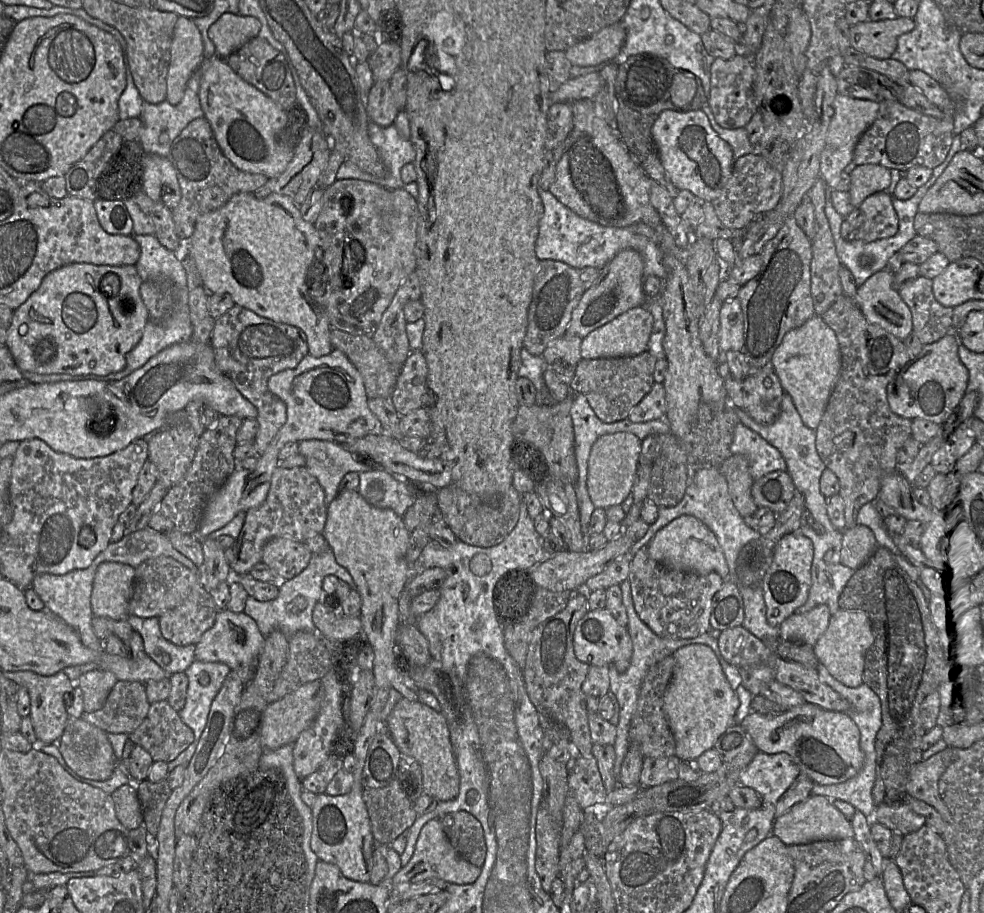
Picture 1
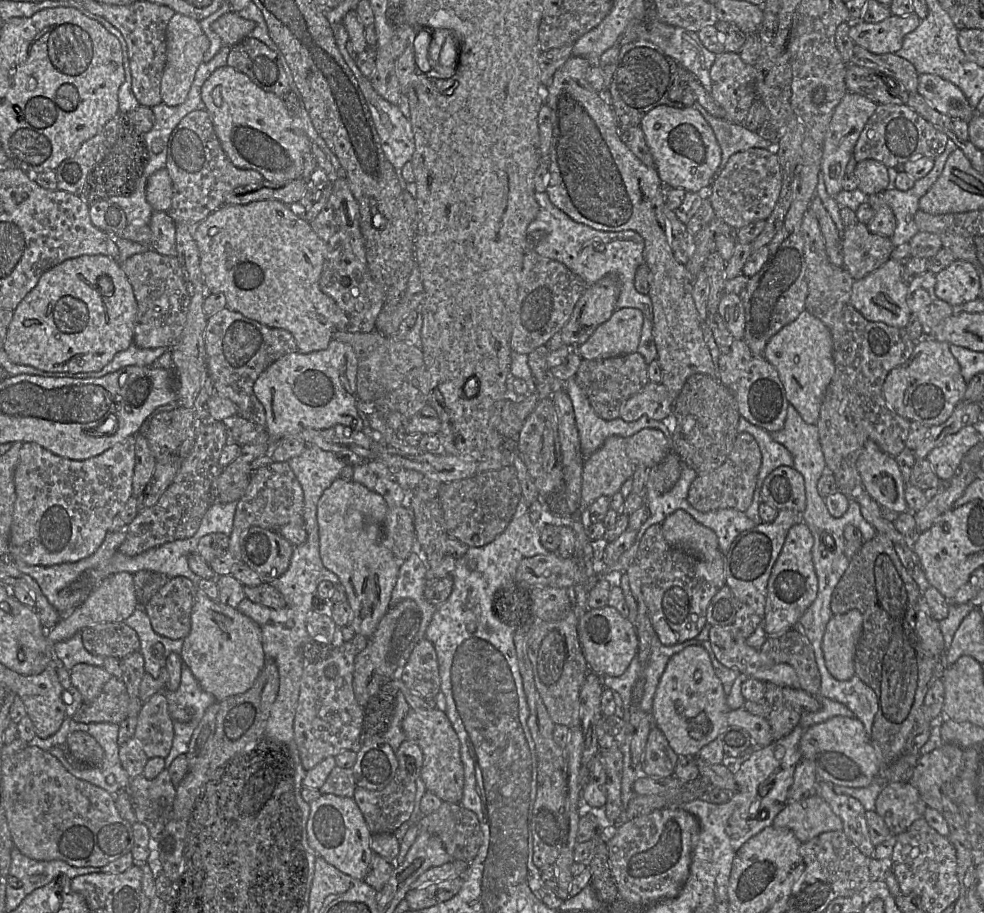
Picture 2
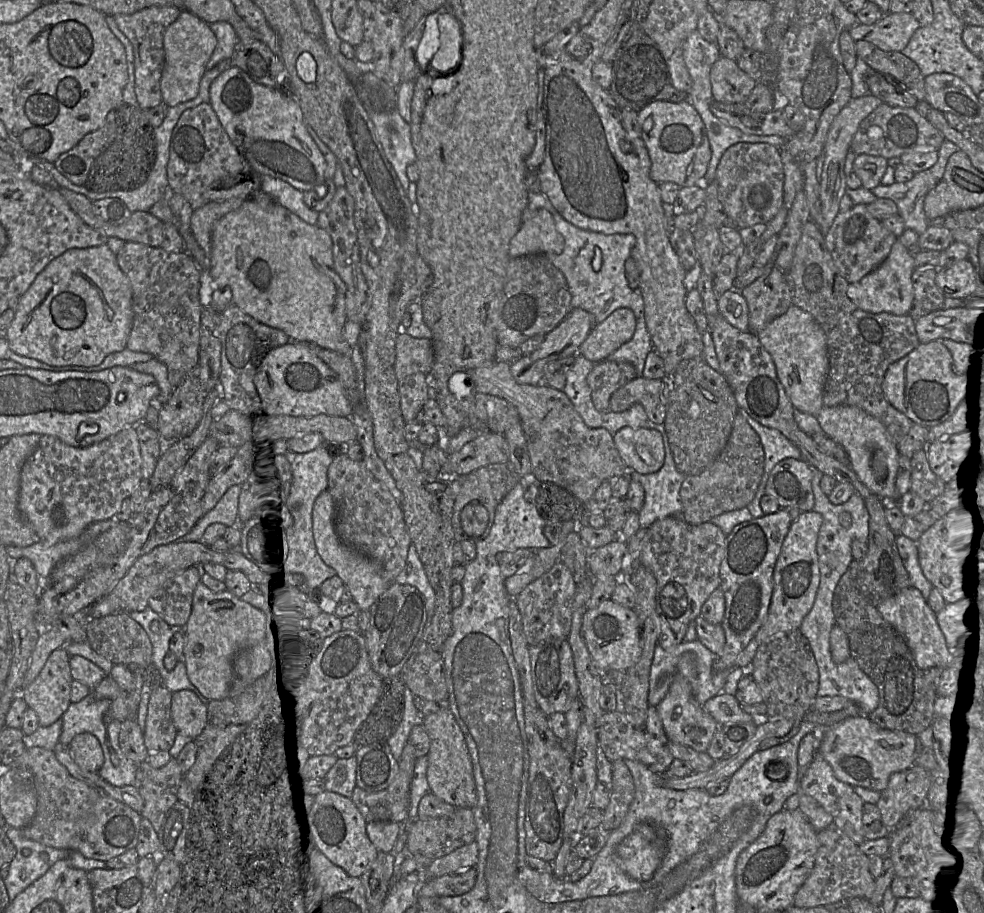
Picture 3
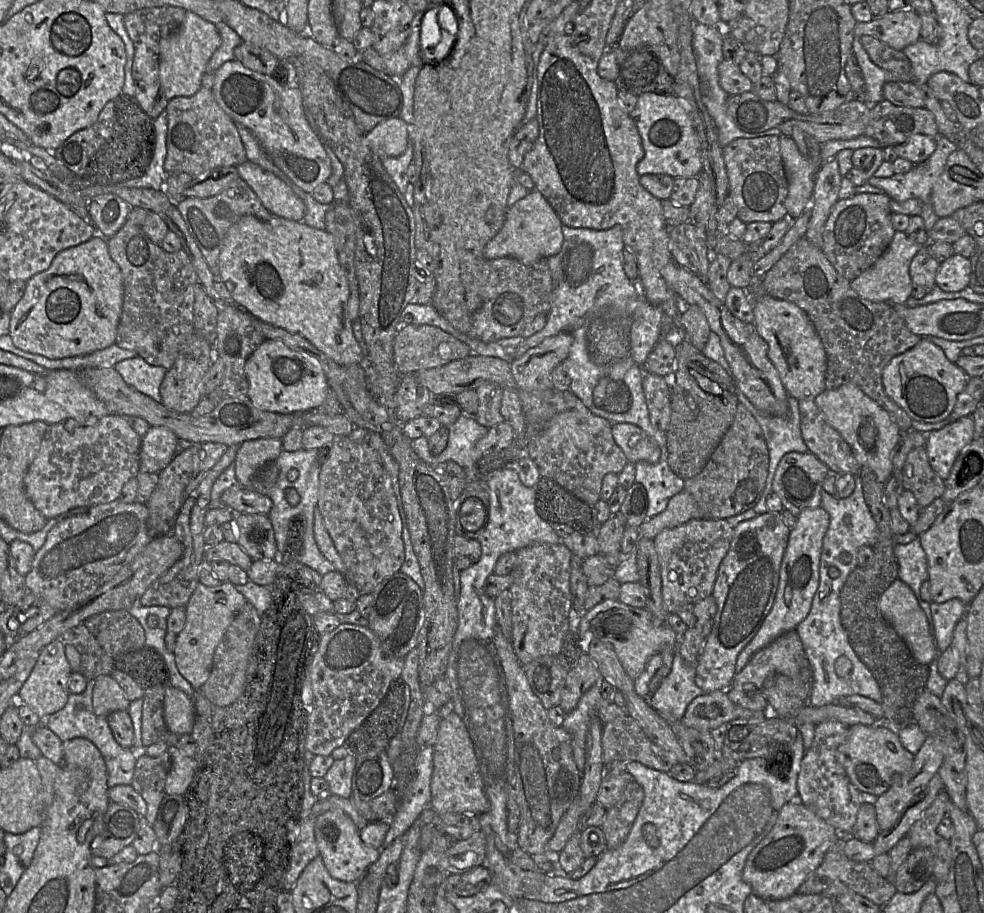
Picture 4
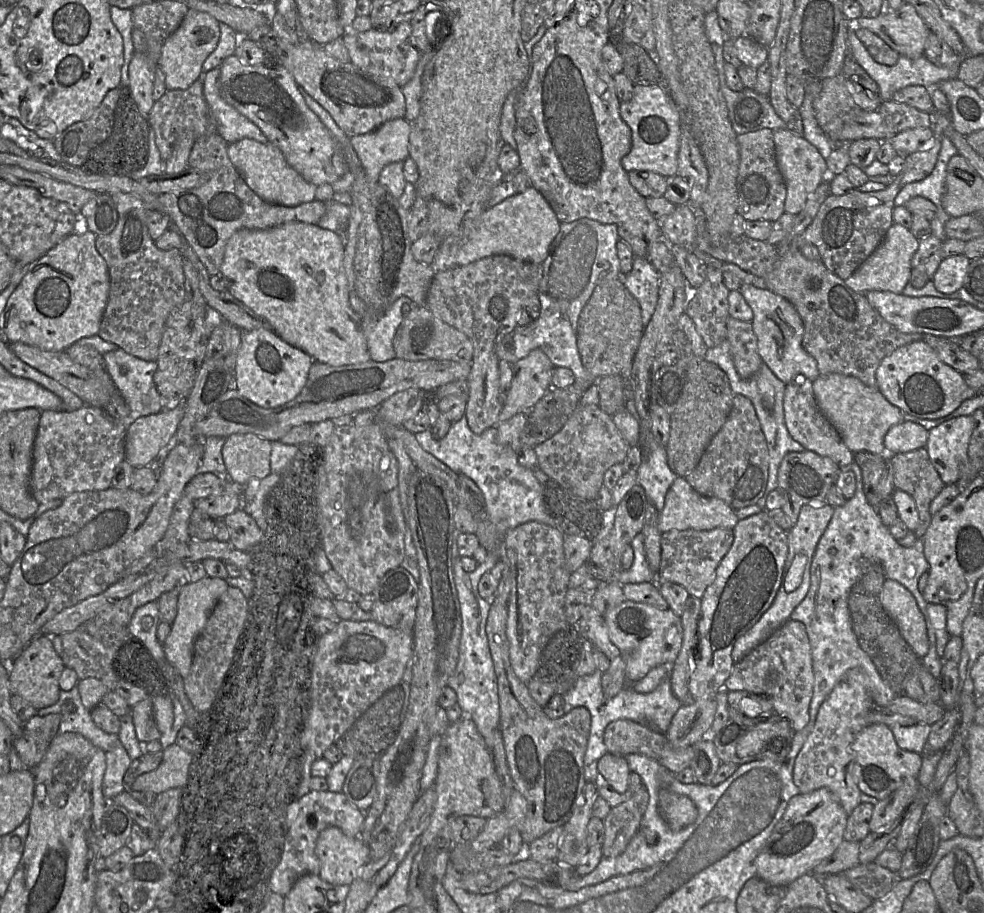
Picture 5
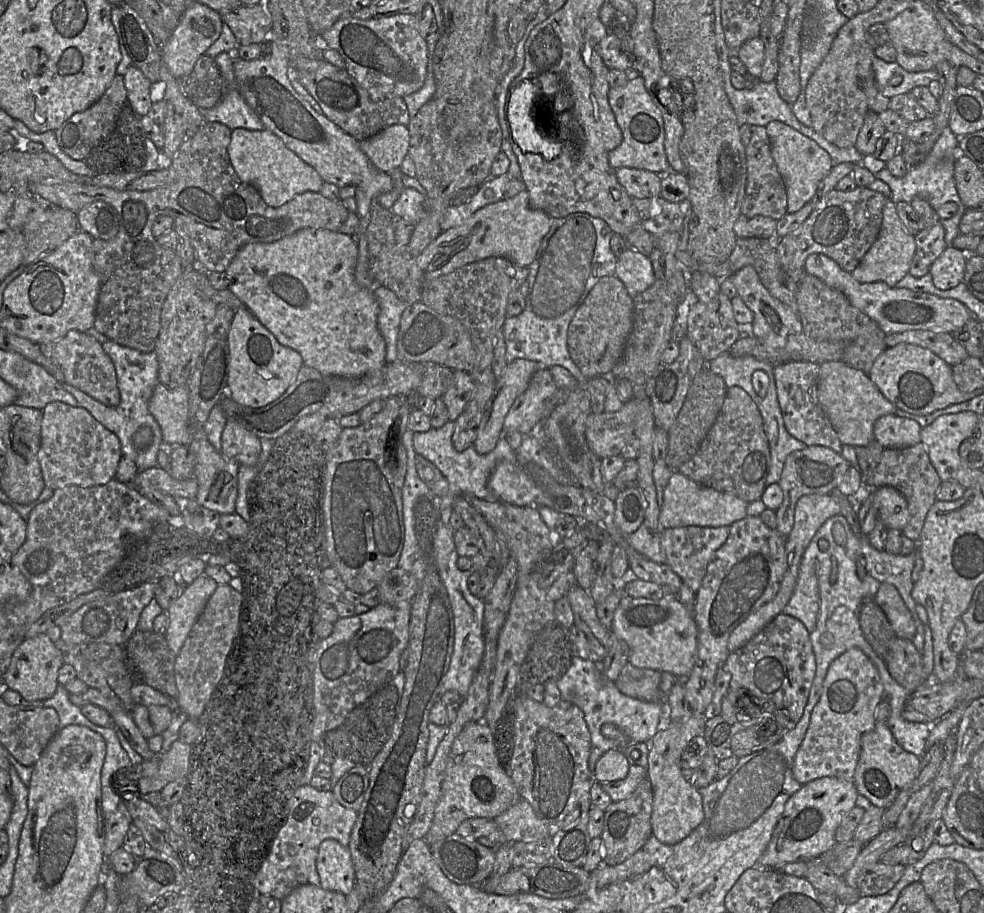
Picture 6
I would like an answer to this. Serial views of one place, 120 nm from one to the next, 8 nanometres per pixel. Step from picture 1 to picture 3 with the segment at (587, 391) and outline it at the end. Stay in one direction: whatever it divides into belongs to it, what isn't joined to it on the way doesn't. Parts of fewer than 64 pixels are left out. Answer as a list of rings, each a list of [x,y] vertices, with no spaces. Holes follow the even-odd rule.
[[[604,360],[595,363],[587,376],[595,408],[601,413],[610,412],[613,393],[637,377],[635,367],[629,362]]]

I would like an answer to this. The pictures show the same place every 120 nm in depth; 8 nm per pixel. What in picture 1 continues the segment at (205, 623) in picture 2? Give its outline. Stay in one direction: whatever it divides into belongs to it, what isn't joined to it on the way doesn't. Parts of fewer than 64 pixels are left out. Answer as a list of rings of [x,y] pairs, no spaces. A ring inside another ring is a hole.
[[[228,609],[219,610],[213,626],[195,645],[195,659],[202,662],[220,662],[238,673],[246,685],[254,676],[258,656],[264,646],[265,637],[256,622],[244,612],[235,613]]]

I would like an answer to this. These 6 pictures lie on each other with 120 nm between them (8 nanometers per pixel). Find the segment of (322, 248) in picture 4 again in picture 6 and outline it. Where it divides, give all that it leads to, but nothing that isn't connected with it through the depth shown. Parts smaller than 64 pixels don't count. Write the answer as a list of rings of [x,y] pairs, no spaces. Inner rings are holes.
[[[303,228],[275,242],[242,246],[225,273],[228,289],[280,344],[297,351],[304,365],[327,376],[353,377],[386,364],[386,344],[377,325],[379,304],[372,290],[356,282],[354,271],[357,259],[358,243],[354,236]]]

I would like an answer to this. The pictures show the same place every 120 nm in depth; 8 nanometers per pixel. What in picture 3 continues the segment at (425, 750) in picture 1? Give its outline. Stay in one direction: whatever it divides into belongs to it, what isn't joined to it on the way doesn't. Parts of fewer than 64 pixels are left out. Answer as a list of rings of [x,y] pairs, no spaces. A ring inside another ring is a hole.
[[[449,709],[421,718],[430,738],[427,781],[431,792],[443,802],[456,808],[472,809],[477,804],[473,765],[467,743],[454,715]]]

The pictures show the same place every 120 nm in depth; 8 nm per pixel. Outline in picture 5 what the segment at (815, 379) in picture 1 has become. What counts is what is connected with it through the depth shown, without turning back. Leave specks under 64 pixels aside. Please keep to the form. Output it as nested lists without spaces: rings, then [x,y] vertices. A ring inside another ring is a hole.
[[[743,283],[739,292],[753,312],[751,324],[763,363],[785,384],[797,378],[817,379],[820,372],[816,360],[803,348],[804,325],[795,307],[782,296],[752,284]]]

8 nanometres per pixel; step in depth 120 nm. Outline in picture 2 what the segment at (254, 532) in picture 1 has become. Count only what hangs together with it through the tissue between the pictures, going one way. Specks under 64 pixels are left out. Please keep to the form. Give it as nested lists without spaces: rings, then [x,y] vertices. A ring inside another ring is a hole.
[[[274,461],[252,472],[246,493],[238,501],[228,549],[210,561],[214,573],[217,576],[231,574],[232,566],[243,560],[242,542],[245,532],[250,527],[280,529],[289,523],[304,525],[303,507],[303,490],[288,462]]]

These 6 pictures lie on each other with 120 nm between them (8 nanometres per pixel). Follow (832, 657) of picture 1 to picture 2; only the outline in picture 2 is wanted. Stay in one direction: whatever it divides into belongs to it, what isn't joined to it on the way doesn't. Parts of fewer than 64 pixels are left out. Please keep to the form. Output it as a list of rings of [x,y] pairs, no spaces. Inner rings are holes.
[[[860,611],[833,615],[826,626],[822,641],[825,664],[837,680],[846,681],[855,675],[854,657],[863,629]]]

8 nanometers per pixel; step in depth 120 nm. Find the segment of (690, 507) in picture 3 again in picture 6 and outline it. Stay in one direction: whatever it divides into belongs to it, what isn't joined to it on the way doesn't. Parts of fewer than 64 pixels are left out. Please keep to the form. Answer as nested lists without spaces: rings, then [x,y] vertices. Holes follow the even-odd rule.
[[[740,387],[727,388],[721,410],[695,455],[677,472],[698,484],[732,493],[747,503],[761,500],[770,470],[770,451],[761,414]]]

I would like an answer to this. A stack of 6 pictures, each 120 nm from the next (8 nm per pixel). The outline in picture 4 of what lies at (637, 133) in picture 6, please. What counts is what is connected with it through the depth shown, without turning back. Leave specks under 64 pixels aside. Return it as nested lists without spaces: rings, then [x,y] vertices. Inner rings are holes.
[[[643,93],[630,117],[641,137],[644,157],[637,165],[638,174],[667,174],[673,178],[697,177],[703,170],[701,142],[691,119],[691,105],[675,94]]]

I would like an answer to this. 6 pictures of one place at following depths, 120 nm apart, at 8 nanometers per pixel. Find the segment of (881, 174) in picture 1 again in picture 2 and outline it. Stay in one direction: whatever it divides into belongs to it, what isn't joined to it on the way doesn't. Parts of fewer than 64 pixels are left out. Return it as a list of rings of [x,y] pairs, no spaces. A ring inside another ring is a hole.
[[[868,159],[857,163],[853,175],[858,189],[866,196],[882,193],[889,183],[888,168],[882,163]]]

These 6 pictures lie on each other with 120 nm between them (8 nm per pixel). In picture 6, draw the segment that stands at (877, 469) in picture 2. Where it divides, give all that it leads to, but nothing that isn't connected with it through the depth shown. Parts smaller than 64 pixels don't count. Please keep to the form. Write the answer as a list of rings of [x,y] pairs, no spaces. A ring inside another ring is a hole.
[[[826,361],[819,365],[817,398],[841,443],[852,447],[866,446],[875,440],[873,433],[875,421],[881,416],[895,414],[896,408],[894,404],[890,403],[882,395],[867,375],[860,370],[848,366],[842,361]]]

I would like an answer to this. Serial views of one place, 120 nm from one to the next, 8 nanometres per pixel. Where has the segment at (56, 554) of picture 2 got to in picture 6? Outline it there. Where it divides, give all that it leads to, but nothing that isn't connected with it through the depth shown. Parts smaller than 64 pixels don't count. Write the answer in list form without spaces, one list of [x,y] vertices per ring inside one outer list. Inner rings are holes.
[[[55,401],[42,410],[38,461],[44,485],[49,489],[106,484],[115,478],[122,457],[119,438],[85,408]]]

